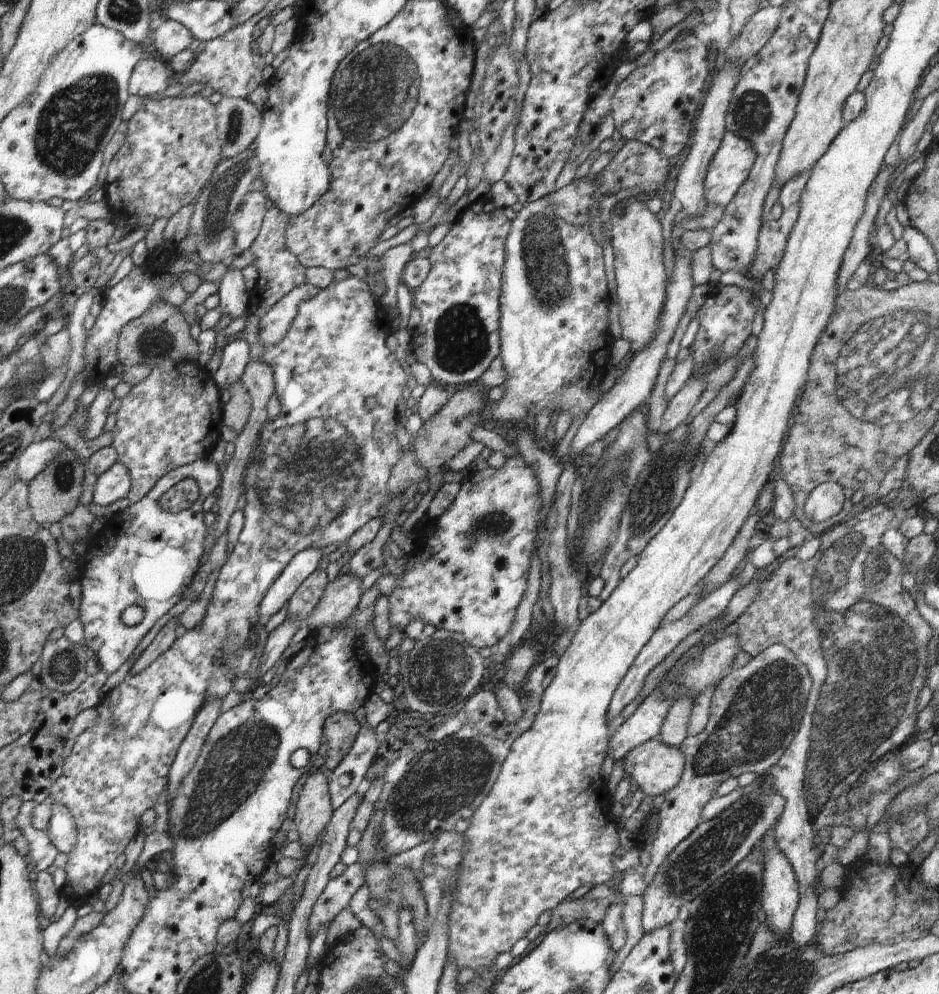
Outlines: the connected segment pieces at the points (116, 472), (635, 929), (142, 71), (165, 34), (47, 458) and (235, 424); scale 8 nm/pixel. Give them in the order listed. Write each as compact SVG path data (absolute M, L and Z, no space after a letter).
M118 462L98 476L94 486L94 498L91 503L98 506L110 506L117 500L127 498L131 490L131 478L128 470Z
M622 895L624 900L624 910L622 910L622 922L626 930L626 941L624 947L617 952L612 964L612 974L620 970L622 962L628 957L632 948L640 942L645 931L642 926L643 900L641 896Z
M152 56L143 57L133 69L128 92L132 96L150 96L166 90L172 72L167 62L160 62Z
M164 19L157 23L152 34L152 42L155 51L160 52L167 58L171 58L195 45L190 30L180 22Z
M48 437L46 440L32 442L26 450L21 452L16 468L17 480L30 484L60 454L62 448L64 448L64 443L54 438Z
M238 378L229 390L230 400L223 405L222 422L233 432L240 434L252 411L251 399L242 384L242 378Z

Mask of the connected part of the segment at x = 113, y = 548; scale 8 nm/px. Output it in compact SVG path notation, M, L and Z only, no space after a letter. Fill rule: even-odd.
M204 459L168 472L140 502L132 503L127 509L107 517L107 524L90 540L79 561L81 571L78 581L82 585L82 602L78 614L84 627L84 639L81 643L85 647L92 648L102 668L101 671L106 672L108 676L127 662L156 622L182 599L187 586L197 575L198 562L204 554L204 538L208 534L208 529L204 524L205 512L202 506L206 498L214 494L217 486L220 485L221 467L221 464ZM186 478L192 478L198 484L200 495L197 495L196 500L191 502L190 507L178 514L171 514L171 510L164 512L158 505L161 496ZM132 604L142 606L145 617L137 626L126 626L121 616L126 607Z

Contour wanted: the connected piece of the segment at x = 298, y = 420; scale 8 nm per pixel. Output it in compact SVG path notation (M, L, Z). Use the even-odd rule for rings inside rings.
M275 207L267 210L259 236L250 246L250 252L256 256L252 265L258 272L258 280L249 291L243 340L250 346L250 358L263 359L272 366L280 414L275 420L267 421L260 430L260 444L256 442L248 469L244 470L243 494L246 494L248 503L243 509L244 528L238 544L220 568L206 616L202 618L202 627L188 630L148 668L127 676L109 695L100 697L100 703L95 707L98 724L74 740L70 756L62 761L63 774L50 788L49 803L64 804L77 826L76 846L72 846L72 852L67 854L66 883L60 889L60 896L76 908L88 904L95 885L134 838L141 816L154 807L164 792L172 762L202 704L210 698L223 700L233 690L234 678L251 672L259 642L254 627L261 624L258 606L290 560L306 549L322 550L333 543L340 545L370 520L378 518L384 506L389 508L382 525L400 510L400 497L390 498L388 482L404 454L395 432L400 419L396 405L407 386L408 372L386 347L393 318L376 302L366 279L351 275L340 282L332 280L326 288L320 289L319 294L302 302L280 344L264 346L257 338L259 315L270 312L296 286L306 284L306 267L286 248L284 232L288 222L290 215L282 210ZM370 397L376 398L376 406L368 410L365 402Z

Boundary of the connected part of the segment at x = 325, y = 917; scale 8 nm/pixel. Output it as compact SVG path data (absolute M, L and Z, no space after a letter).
M356 862L334 878L318 898L312 914L308 918L308 933L313 938L322 924L328 924L335 916L346 909L358 888L364 885L364 866Z

